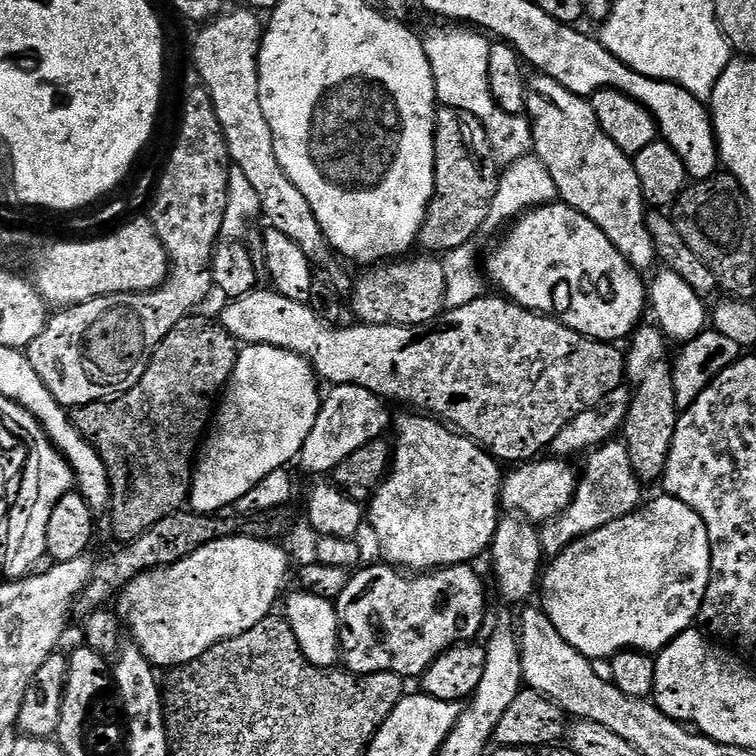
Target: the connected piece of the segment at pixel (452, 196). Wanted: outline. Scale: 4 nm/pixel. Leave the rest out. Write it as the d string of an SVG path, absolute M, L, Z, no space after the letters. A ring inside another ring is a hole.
M441 107L439 111L437 111L436 189L434 190L434 194L432 195L432 201L430 202L428 213L426 214L426 218L424 219L424 225L422 226L422 230L420 231L420 239L418 241L418 244L421 249L427 250L432 254L447 254L449 252L453 252L455 248L462 247L463 244L472 244L473 241L475 241L475 236L478 234L481 235L484 223L486 222L486 218L490 214L490 206L494 202L494 194L496 193L496 191L498 190L498 186L500 185L501 169L499 167L496 168L496 164L498 165L498 157L494 149L492 149L492 139L488 137L488 131L484 129L484 123L482 123L481 120L479 120L478 118L474 118L474 114L463 112L462 110L458 110L457 108Z

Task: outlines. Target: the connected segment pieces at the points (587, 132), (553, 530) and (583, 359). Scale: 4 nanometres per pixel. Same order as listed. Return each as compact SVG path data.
M536 74L530 80L526 115L532 122L534 155L546 166L546 170L550 170L559 199L597 224L633 268L645 270L657 262L658 251L646 223L646 201L633 157L627 156L606 134L606 130L602 130L591 103L585 97L566 90L566 86L554 78Z
M623 439L610 440L598 448L591 449L586 459L588 461L584 464L584 472L582 468L572 505L540 528L540 541L549 553L555 554L561 548L573 544L578 538L606 526L612 520L629 516L641 507L642 480L636 475L630 450Z
M257 286L251 292L229 299L227 301L229 304L221 310L220 316L218 315L218 322L241 345L270 344L279 348L290 349L291 352L303 357L316 369L316 375L321 381L329 380L329 385L357 384L371 392L383 393L385 397L397 396L400 400L409 400L410 403L417 404L420 407L417 409L455 426L464 435L472 437L481 448L488 449L497 461L528 462L539 457L543 453L540 451L543 448L545 451L551 445L552 440L558 438L558 430L562 430L562 426L566 426L566 422L573 420L578 413L590 410L590 406L598 406L598 402L602 402L602 398L606 398L606 394L610 394L610 390L621 387L625 383L626 356L623 351L619 352L616 349L619 347L615 343L607 340L592 340L589 336L583 336L574 330L570 330L561 320L545 316L542 312L532 312L528 308L523 308L521 304L515 304L514 301L505 298L503 295L495 295L485 294L466 306L447 309L439 319L431 324L365 324L363 322L352 322L349 328L342 328L343 326L339 323L325 320L321 313L316 312L304 300L286 298L277 290Z

